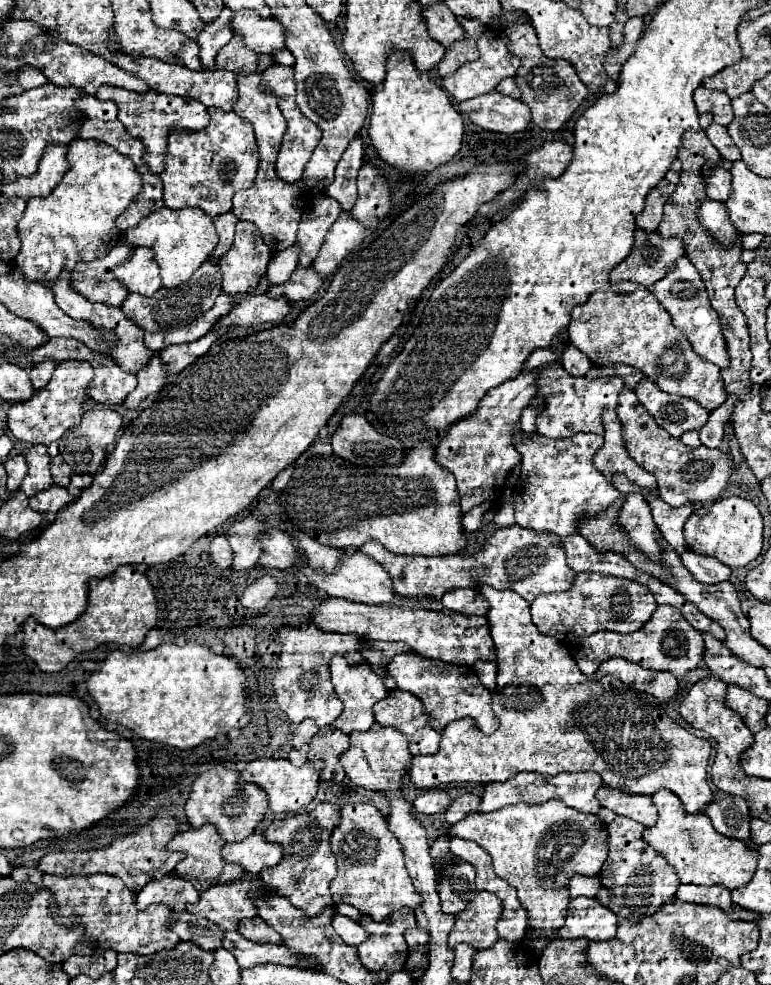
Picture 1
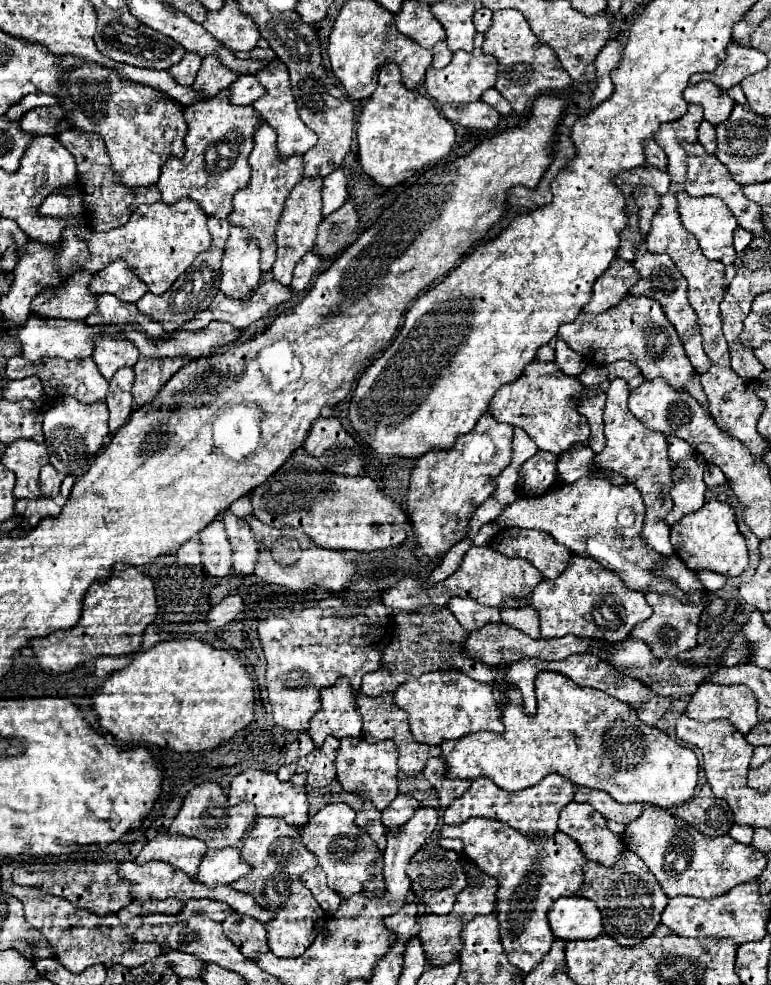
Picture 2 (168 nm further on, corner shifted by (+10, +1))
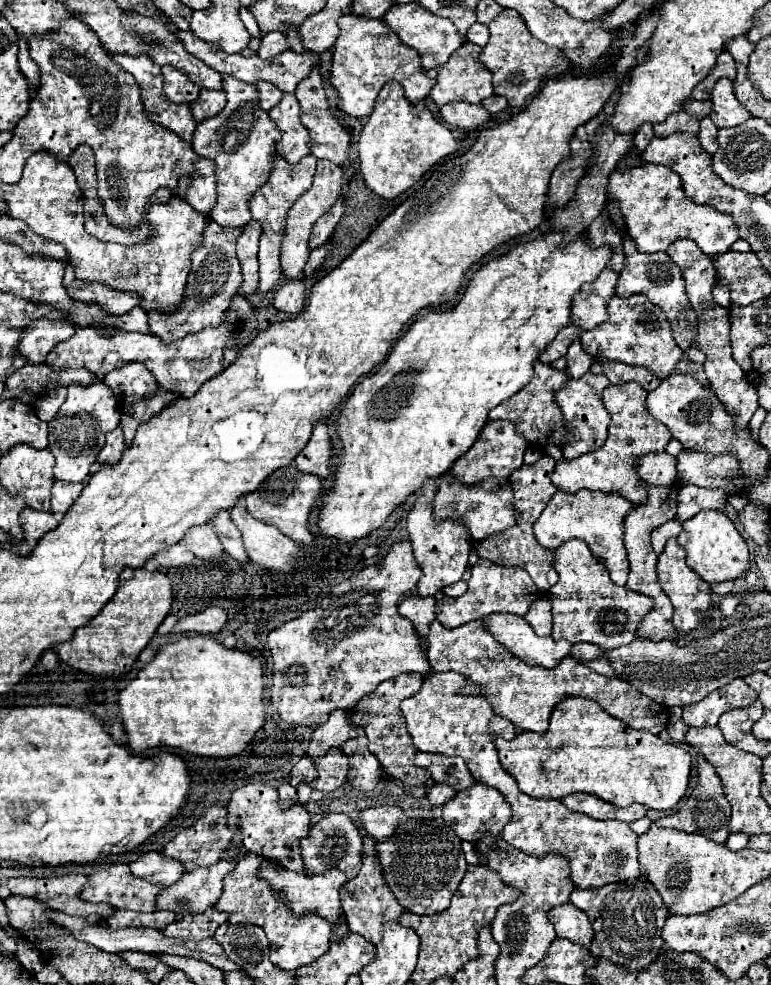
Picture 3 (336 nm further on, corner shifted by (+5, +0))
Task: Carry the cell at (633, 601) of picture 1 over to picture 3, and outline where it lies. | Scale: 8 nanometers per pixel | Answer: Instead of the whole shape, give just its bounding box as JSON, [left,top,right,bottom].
[547,540,653,648]

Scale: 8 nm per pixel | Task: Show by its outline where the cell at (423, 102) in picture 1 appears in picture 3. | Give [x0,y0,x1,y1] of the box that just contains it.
[359,82,457,198]

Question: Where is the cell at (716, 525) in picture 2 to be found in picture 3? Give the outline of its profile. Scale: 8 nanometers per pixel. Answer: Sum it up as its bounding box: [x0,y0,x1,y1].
[677,510,751,584]

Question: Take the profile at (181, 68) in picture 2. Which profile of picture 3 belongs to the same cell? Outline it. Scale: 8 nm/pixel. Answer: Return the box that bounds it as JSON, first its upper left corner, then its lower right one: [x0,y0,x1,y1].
[163,66,199,102]

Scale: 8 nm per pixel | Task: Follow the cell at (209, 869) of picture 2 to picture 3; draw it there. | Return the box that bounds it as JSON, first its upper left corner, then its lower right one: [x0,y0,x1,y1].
[157,860,231,914]

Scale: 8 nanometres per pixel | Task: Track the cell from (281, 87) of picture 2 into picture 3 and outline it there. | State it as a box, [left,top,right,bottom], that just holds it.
[269,94,311,164]

